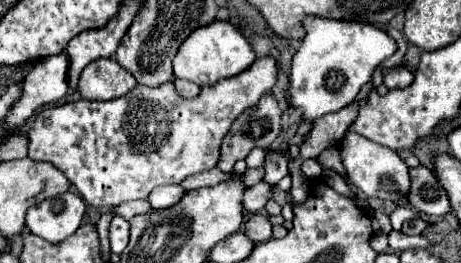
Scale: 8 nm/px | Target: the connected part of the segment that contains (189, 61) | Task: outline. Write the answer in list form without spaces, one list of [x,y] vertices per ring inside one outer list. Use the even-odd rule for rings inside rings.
[[[214,20],[208,26],[196,28],[196,32],[192,32],[184,40],[182,48],[178,50],[178,54],[174,58],[174,76],[196,82],[198,86],[212,86],[222,78],[230,78],[230,76],[250,68],[254,58],[256,56],[254,56],[250,42],[240,34],[240,30],[234,24],[230,24],[228,20],[224,20],[224,22]]]

